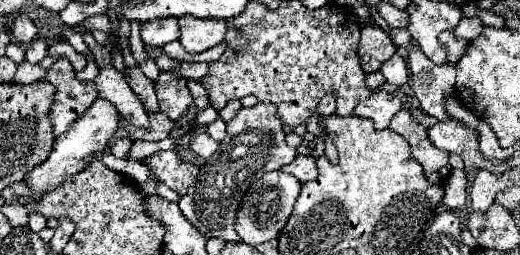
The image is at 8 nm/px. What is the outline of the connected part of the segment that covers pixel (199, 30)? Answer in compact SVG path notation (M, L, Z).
M182 16L178 18L178 26L180 44L190 54L214 48L224 40L226 34L226 20L202 20L194 16Z

